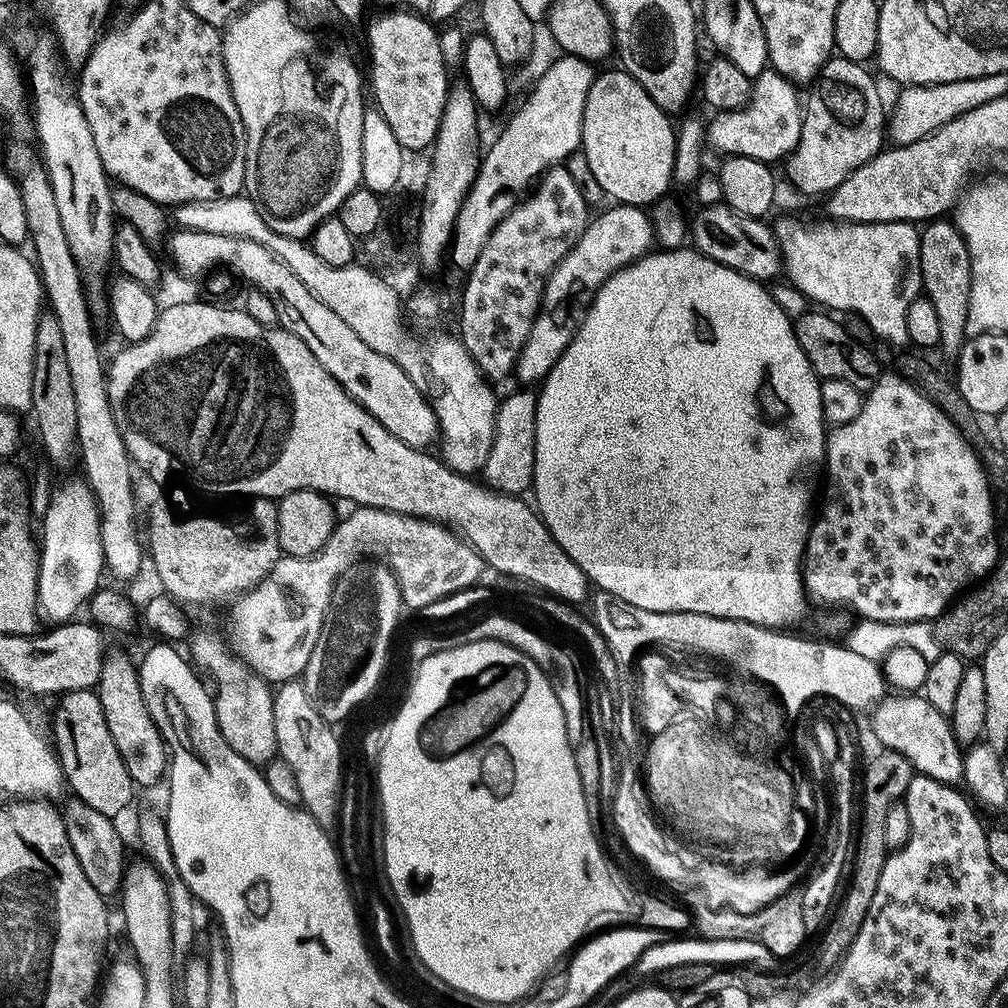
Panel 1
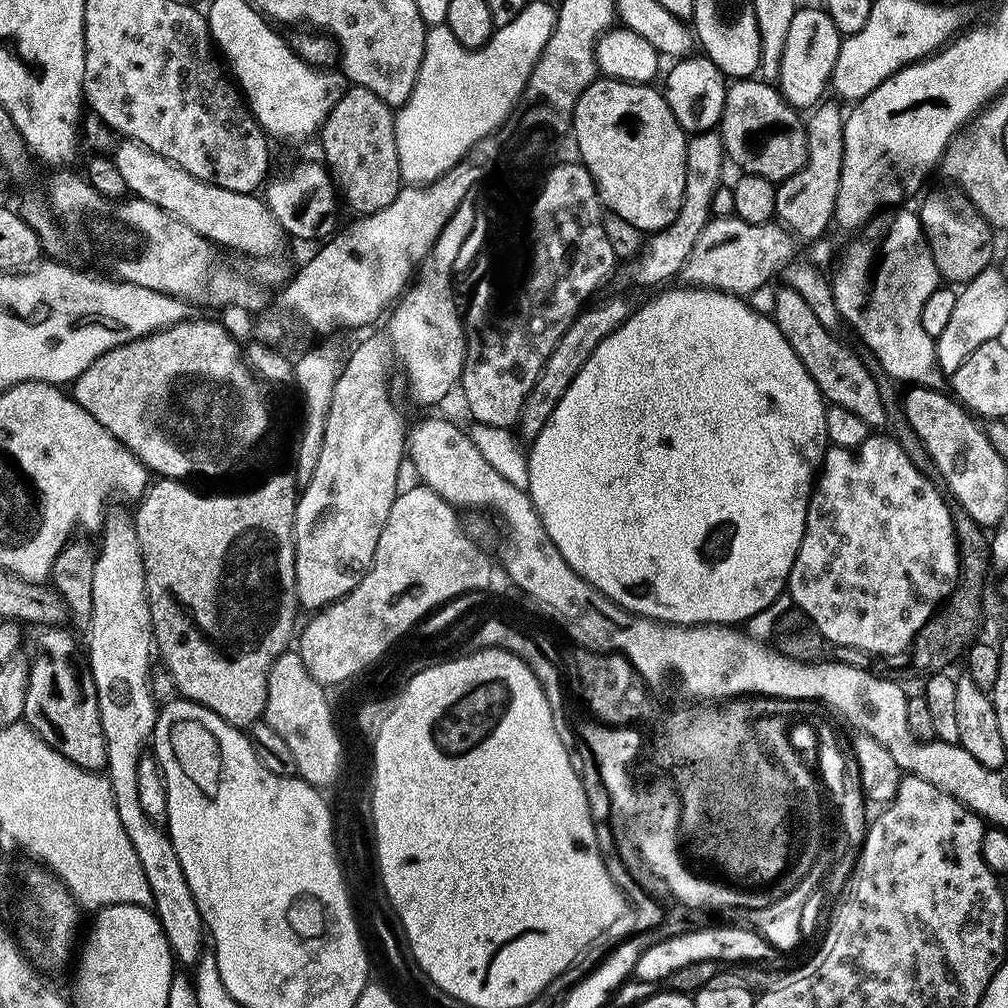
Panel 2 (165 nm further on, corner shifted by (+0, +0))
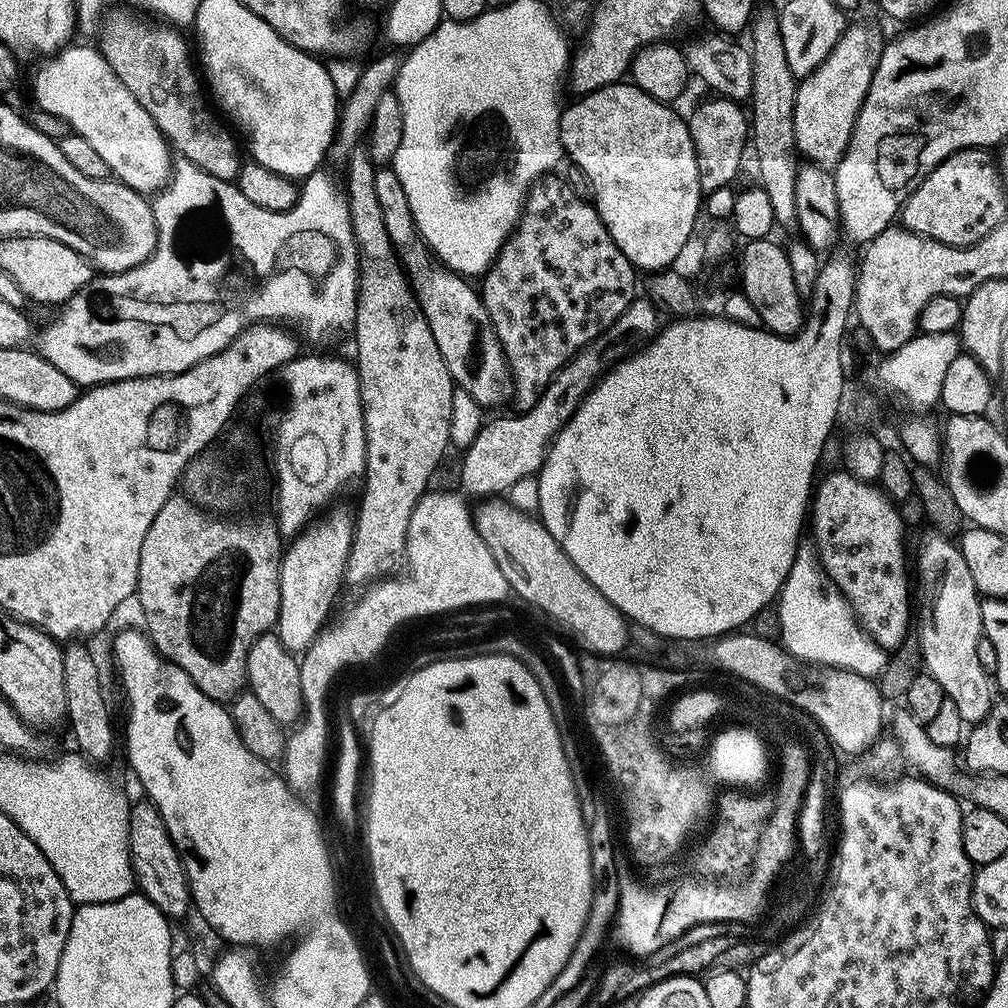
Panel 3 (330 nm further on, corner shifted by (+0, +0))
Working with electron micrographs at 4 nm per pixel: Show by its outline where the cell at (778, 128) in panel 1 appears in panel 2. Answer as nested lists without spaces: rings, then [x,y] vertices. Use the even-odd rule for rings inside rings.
[[[797,7],[794,22],[786,34],[786,50],[782,50],[778,87],[780,95],[797,110],[811,110],[825,99],[824,91],[830,88],[834,62],[838,62],[838,50],[842,37],[834,26],[830,14],[823,7]]]

